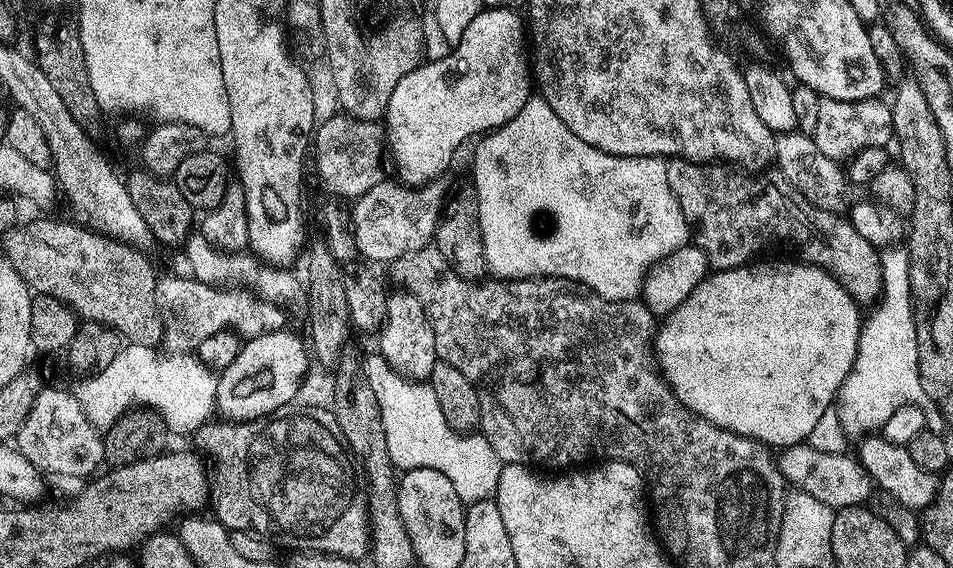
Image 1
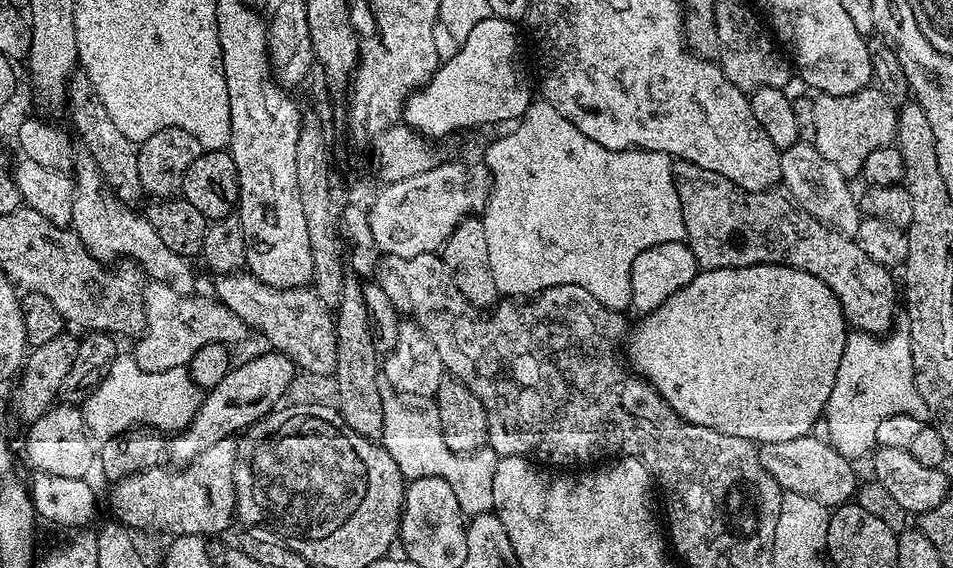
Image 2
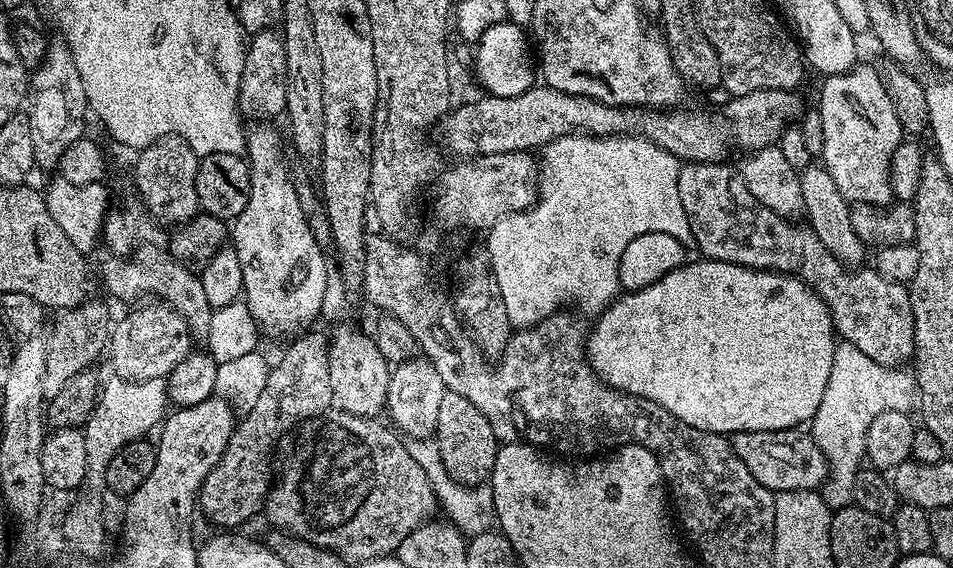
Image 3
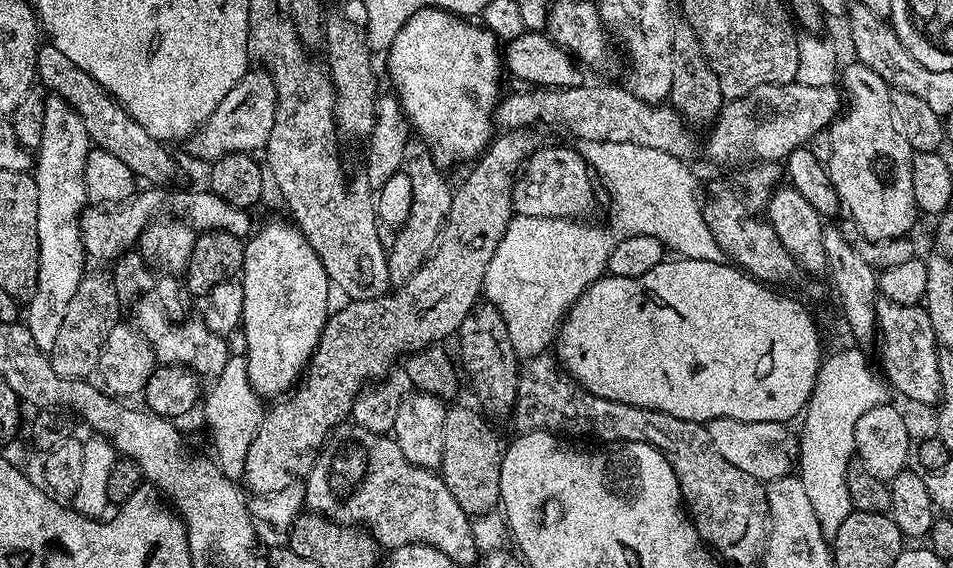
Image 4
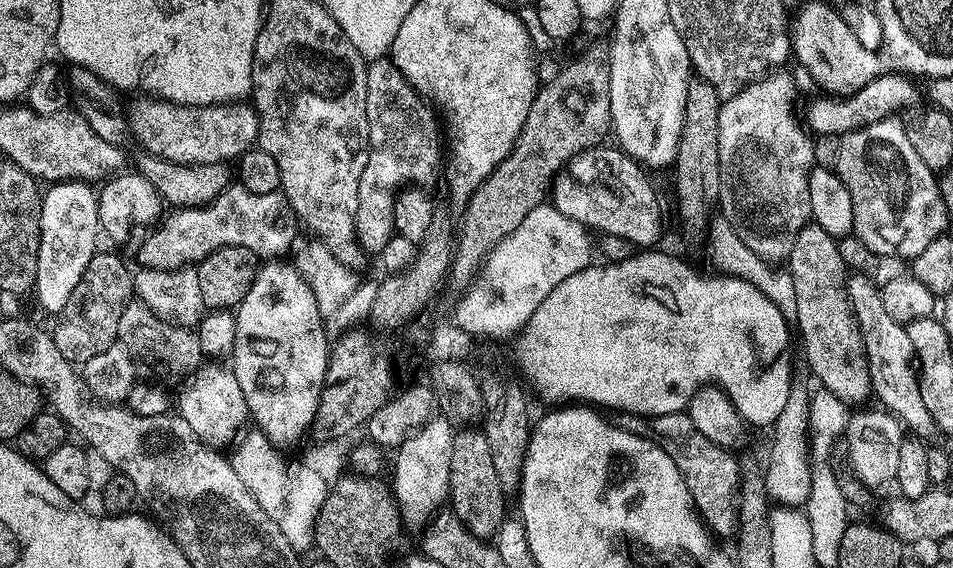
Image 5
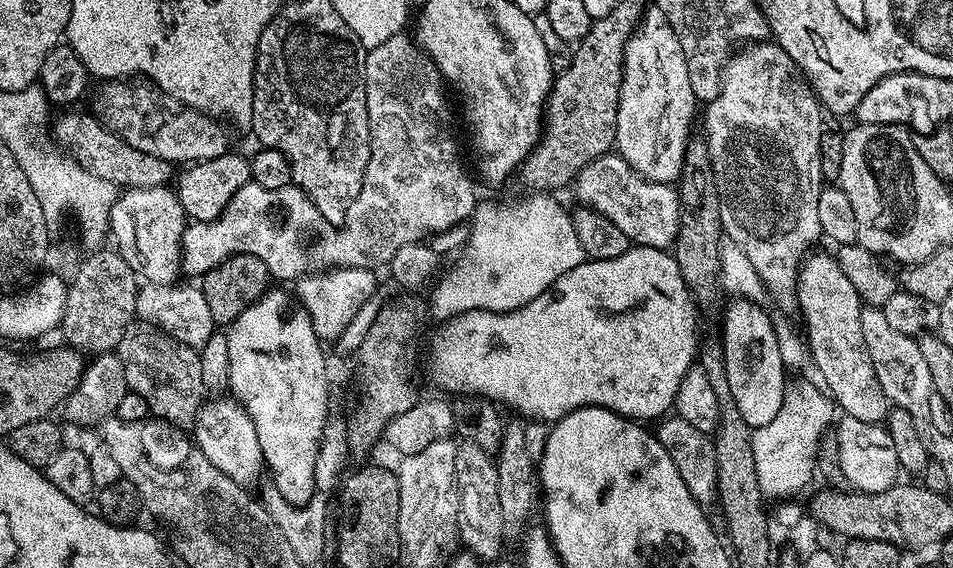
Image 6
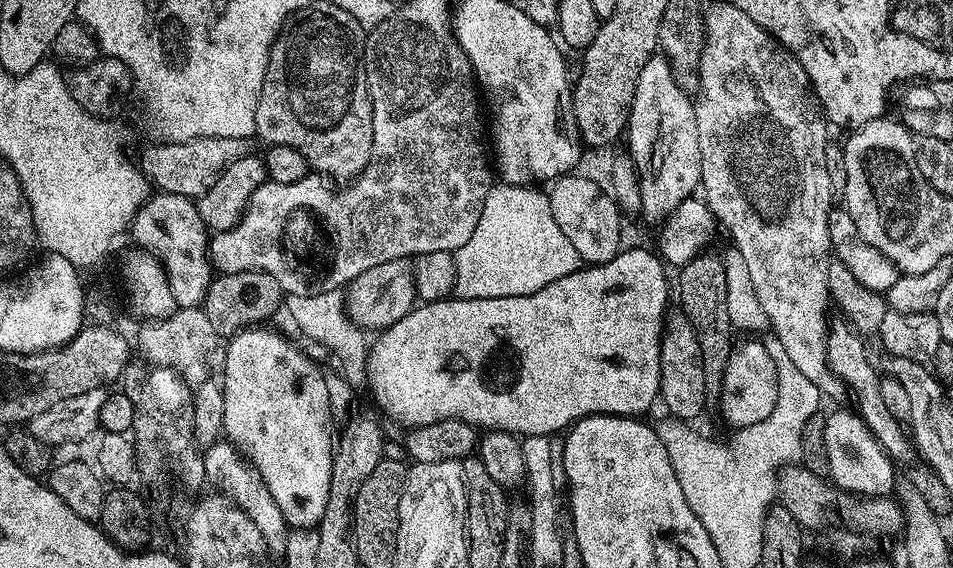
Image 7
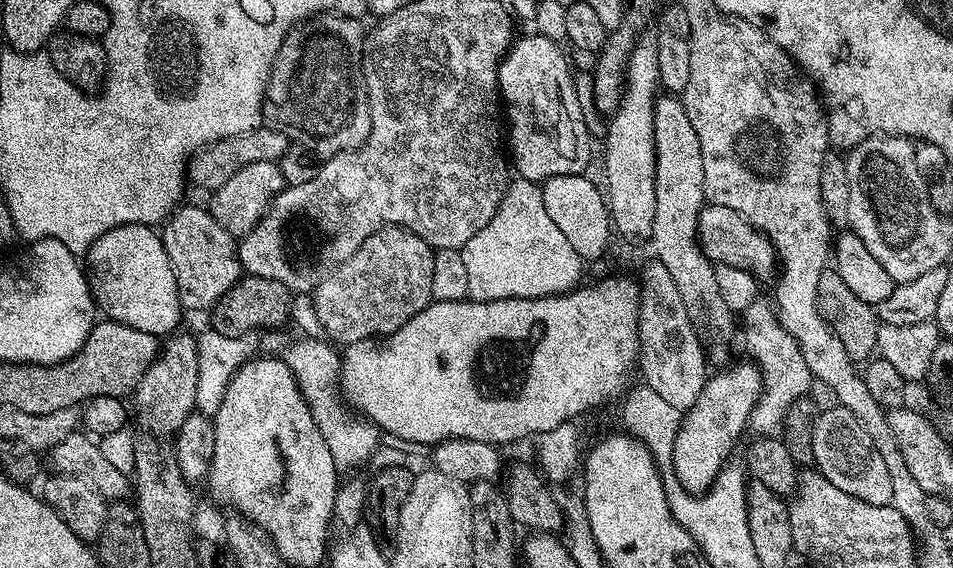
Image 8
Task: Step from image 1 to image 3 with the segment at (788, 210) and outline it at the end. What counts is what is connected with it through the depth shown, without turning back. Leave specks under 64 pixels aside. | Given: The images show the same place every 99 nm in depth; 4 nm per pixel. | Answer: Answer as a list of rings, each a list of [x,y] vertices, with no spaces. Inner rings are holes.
[[[684,162],[680,165],[678,194],[682,198],[682,210],[686,210],[686,218],[690,222],[692,244],[695,247],[700,247],[699,255],[710,260],[717,260],[718,262],[737,264],[743,268],[755,268],[758,272],[779,272],[782,276],[795,276],[796,279],[808,285],[809,288],[813,288],[822,298],[822,302],[826,302],[826,306],[832,315],[832,327],[835,328],[837,337],[843,343],[858,346],[858,350],[862,350],[862,354],[866,354],[869,358],[874,358],[874,362],[878,362],[887,368],[899,368],[907,365],[907,360],[909,363],[916,355],[916,351],[914,350],[914,314],[912,313],[912,303],[910,302],[908,288],[898,282],[890,282],[886,278],[882,278],[882,274],[878,274],[875,267],[872,266],[864,266],[859,270],[846,270],[845,265],[840,264],[838,258],[834,258],[834,254],[830,254],[830,250],[826,250],[826,246],[822,246],[822,242],[818,242],[818,234],[814,234],[811,228],[805,226],[803,223],[793,222],[789,217],[774,214],[774,210],[762,206],[762,202],[758,202],[758,198],[754,198],[754,194],[750,194],[750,190],[746,186],[744,179],[740,177],[739,171],[735,167],[727,168],[726,165],[727,163],[724,162],[714,164]]]

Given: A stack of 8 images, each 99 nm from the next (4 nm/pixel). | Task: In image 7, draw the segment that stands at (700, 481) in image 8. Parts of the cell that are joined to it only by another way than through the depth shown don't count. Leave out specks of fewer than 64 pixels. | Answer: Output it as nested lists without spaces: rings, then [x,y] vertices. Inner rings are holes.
[[[760,338],[741,340],[744,341],[732,347],[723,378],[723,393],[718,401],[725,420],[735,429],[751,426],[770,417],[778,400],[778,371],[775,370],[774,358],[770,356],[765,341]]]

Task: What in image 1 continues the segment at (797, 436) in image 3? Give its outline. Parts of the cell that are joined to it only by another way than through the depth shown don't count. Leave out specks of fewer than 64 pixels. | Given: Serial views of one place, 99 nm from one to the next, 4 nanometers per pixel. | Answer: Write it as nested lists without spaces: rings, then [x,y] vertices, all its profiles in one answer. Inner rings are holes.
[[[805,442],[783,449],[779,453],[778,463],[780,473],[793,489],[810,494],[810,498],[818,498],[818,502],[826,502],[826,506],[834,510],[867,505],[874,496],[872,479],[859,459],[848,455],[844,452],[819,452]]]

